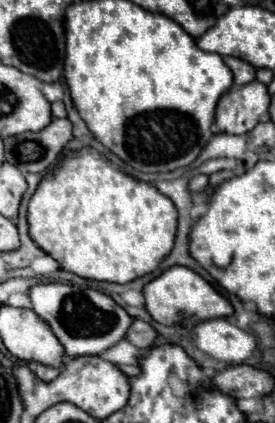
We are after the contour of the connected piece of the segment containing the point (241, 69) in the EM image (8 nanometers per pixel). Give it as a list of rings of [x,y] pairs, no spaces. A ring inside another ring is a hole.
[[[226,56],[224,62],[232,70],[236,84],[248,84],[248,82],[256,80],[256,68],[252,68],[252,64],[248,64],[240,58],[234,58],[234,56]]]

